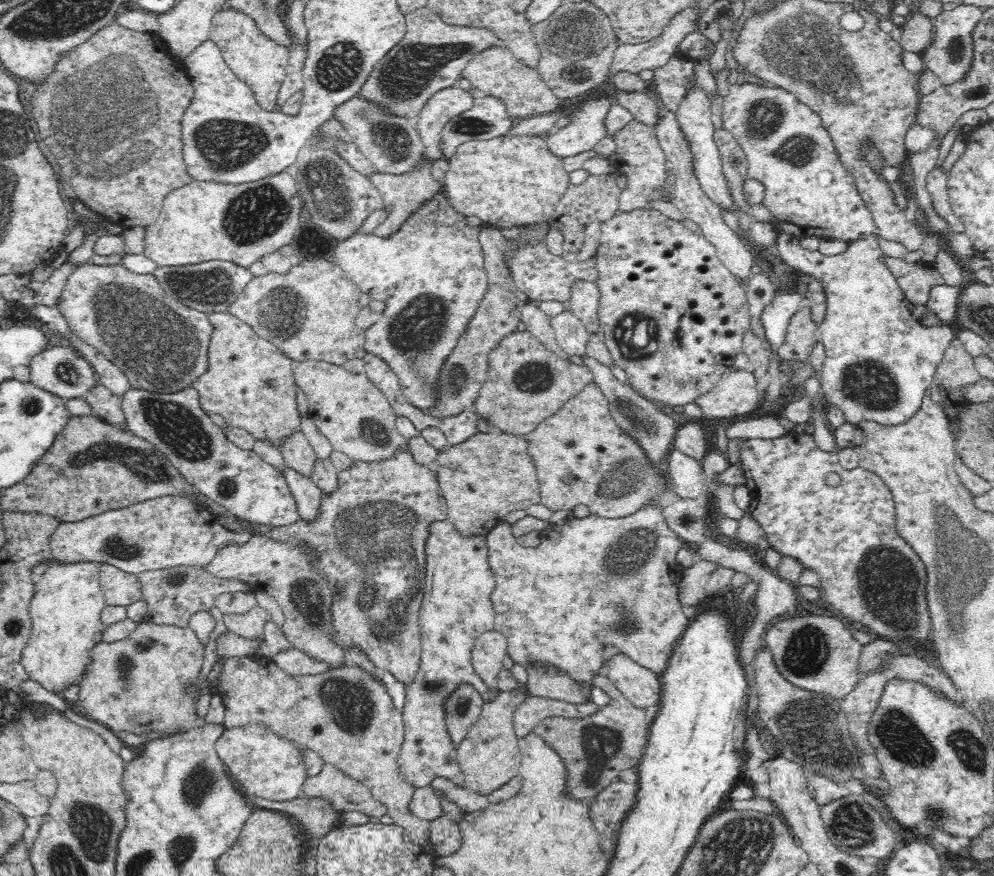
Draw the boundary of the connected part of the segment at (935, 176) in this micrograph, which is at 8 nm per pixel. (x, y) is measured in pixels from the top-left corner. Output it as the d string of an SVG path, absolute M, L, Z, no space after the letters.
M935 167L934 170L926 176L926 187L933 198L934 211L947 221L952 231L964 233L964 225L958 221L949 203L947 173L940 167Z

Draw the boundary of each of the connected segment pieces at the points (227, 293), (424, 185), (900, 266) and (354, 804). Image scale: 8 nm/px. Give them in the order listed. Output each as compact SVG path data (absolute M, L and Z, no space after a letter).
M209 260L186 266L159 266L153 273L172 300L208 314L226 311L254 278L249 268L225 260Z
M424 163L421 167L404 174L388 174L372 170L368 179L370 179L371 185L378 189L378 193L382 196L383 208L386 210L387 218L381 221L373 231L373 234L382 238L397 233L409 216L416 212L424 202L428 202L439 190L438 181L434 179L434 175L430 171L430 163Z
M882 256L888 271L894 275L900 288L904 291L907 302L912 305L926 306L931 286L944 283L942 275L933 265L926 263L908 263L900 258Z
M328 763L322 766L320 774L304 780L302 796L328 800L340 814L357 810L369 817L380 818L388 812L384 804L377 801L360 781Z

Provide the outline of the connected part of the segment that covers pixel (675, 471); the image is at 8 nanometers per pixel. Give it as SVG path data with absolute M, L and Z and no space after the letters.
M674 449L666 458L668 458L666 478L671 481L673 491L680 498L701 500L705 487L699 462Z

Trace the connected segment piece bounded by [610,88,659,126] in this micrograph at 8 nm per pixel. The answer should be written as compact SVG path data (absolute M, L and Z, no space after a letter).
M611 88L610 95L624 108L628 109L637 121L655 126L659 119L659 106L650 94L640 91L620 91Z

